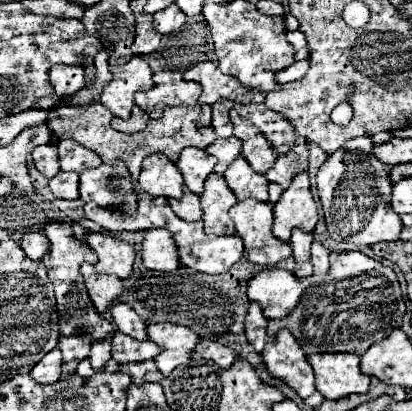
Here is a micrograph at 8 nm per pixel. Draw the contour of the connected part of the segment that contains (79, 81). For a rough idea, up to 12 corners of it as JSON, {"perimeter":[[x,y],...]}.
{"perimeter":[[55,65],[49,81],[55,95],[71,97],[85,87],[83,67]]}

